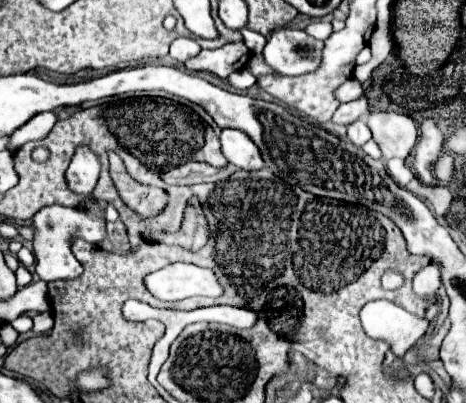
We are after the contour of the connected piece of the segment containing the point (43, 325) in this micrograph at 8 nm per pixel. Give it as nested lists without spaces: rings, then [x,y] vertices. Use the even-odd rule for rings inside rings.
[[[40,312],[34,316],[34,332],[36,334],[44,334],[52,328],[52,314],[50,312]]]

